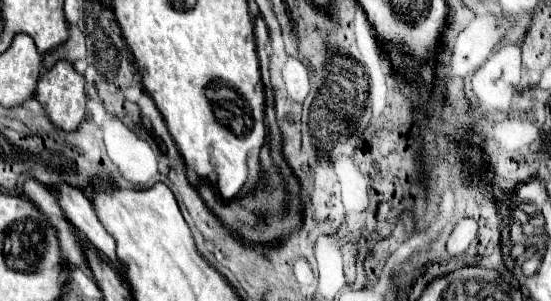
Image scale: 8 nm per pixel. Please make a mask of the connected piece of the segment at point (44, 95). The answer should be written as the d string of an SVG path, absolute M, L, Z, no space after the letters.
M65 60L39 78L35 98L45 108L49 120L65 132L75 130L85 118L85 78Z

